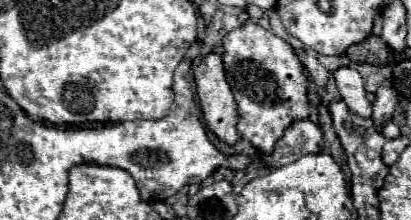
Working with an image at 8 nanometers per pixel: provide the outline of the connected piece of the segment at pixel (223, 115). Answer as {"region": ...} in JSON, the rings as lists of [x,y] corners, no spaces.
{"region":[[[210,52],[194,70],[196,92],[208,128],[226,144],[236,144],[238,112],[236,100],[224,76],[224,62],[220,52]]]}

